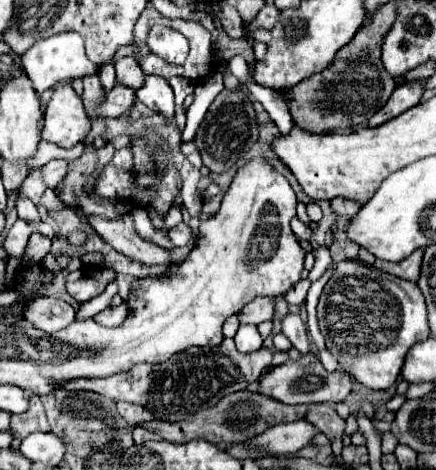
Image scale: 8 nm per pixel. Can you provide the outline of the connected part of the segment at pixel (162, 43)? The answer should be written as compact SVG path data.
M163 25L152 27L147 36L147 46L152 53L173 65L185 63L185 57L189 53L189 43L185 37Z

